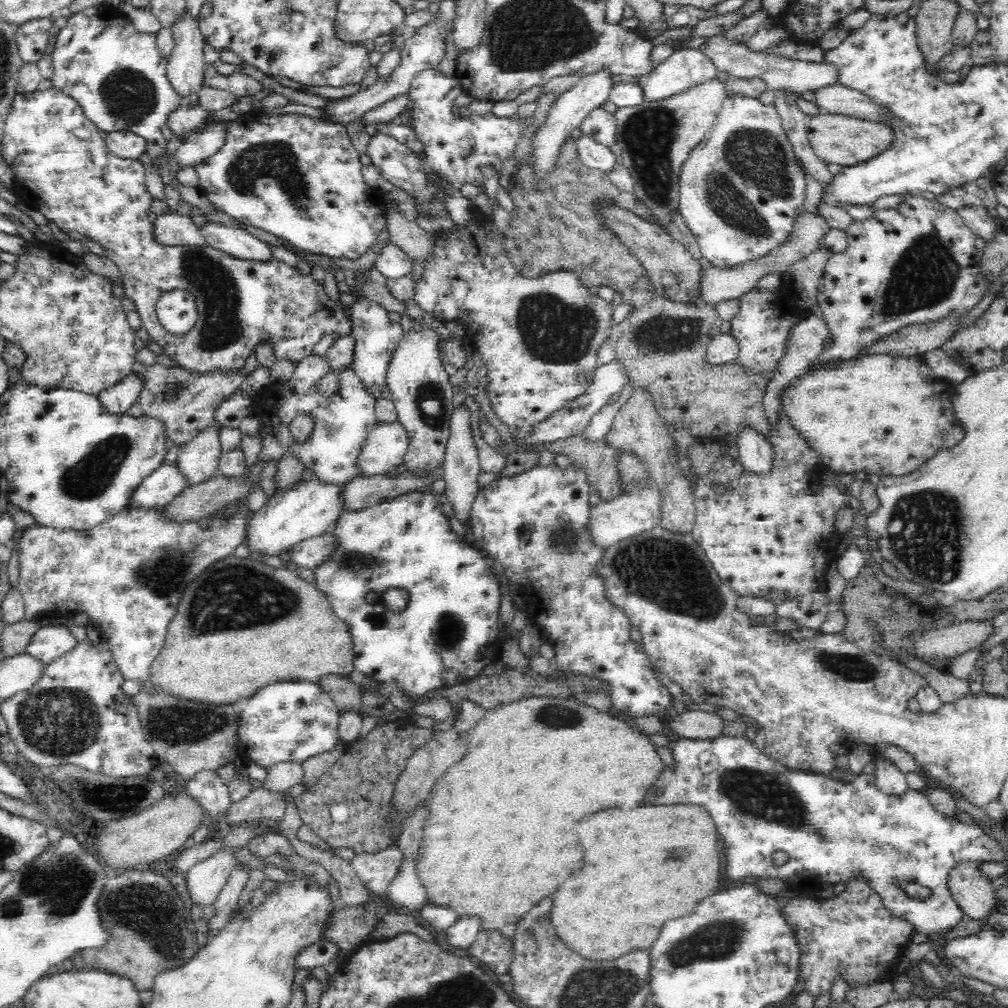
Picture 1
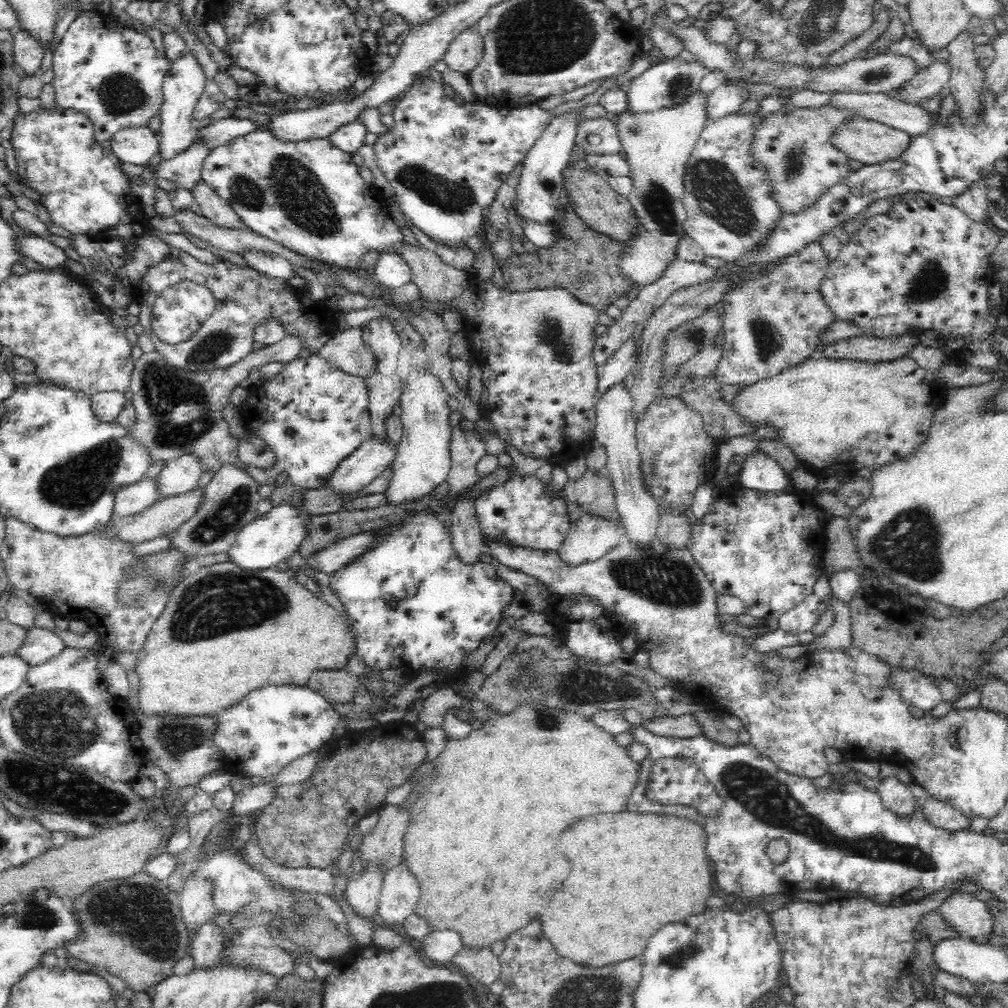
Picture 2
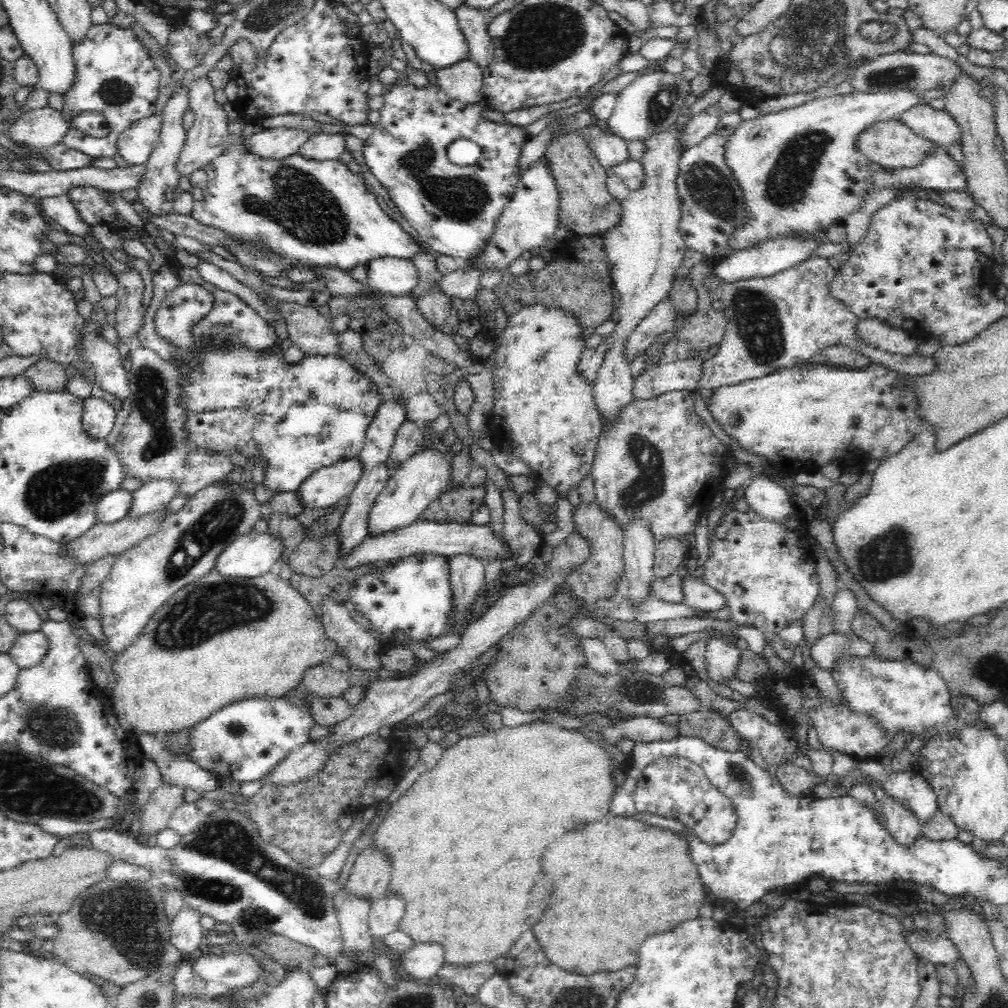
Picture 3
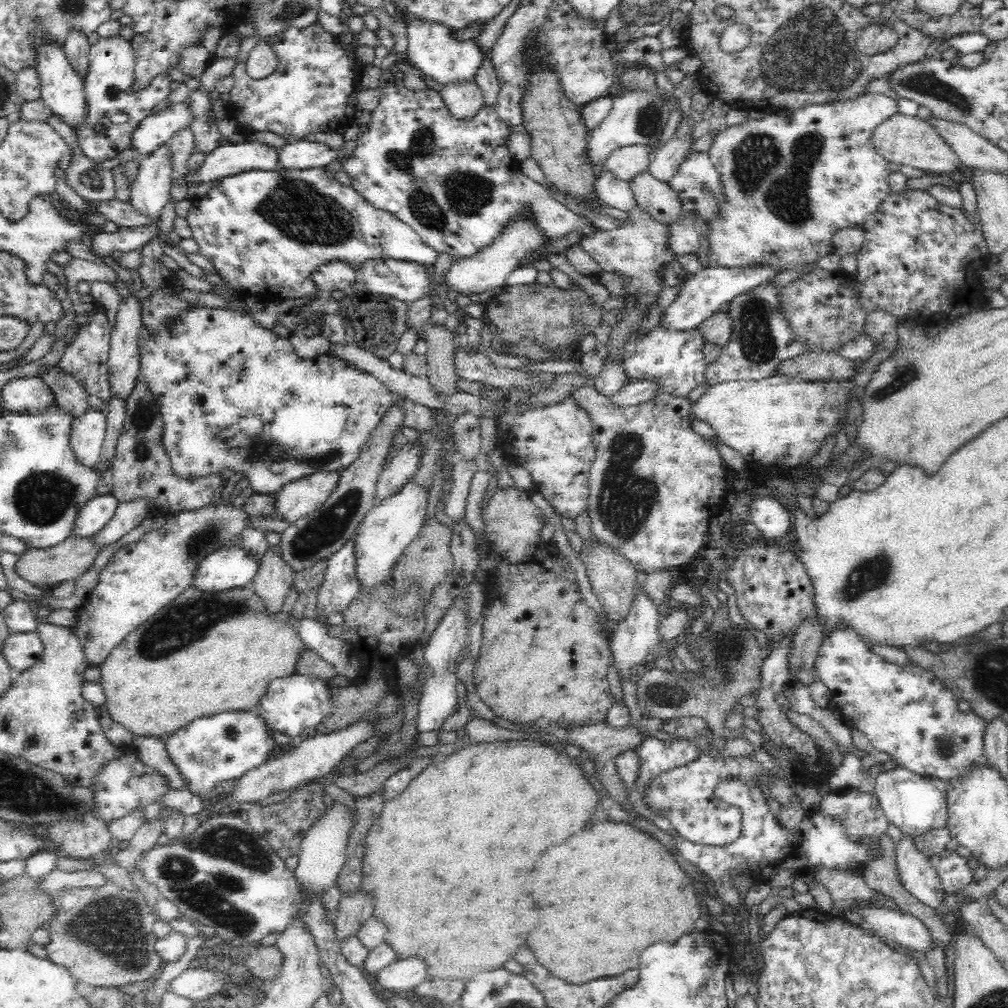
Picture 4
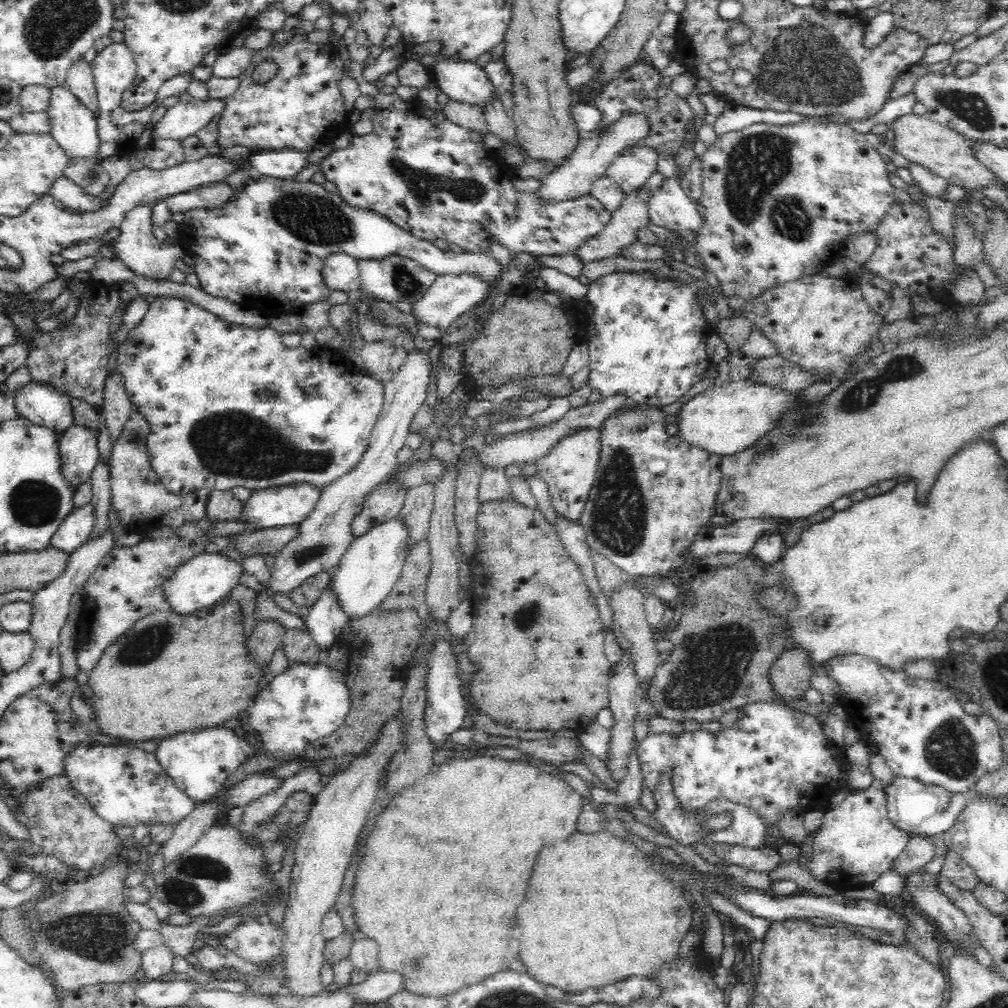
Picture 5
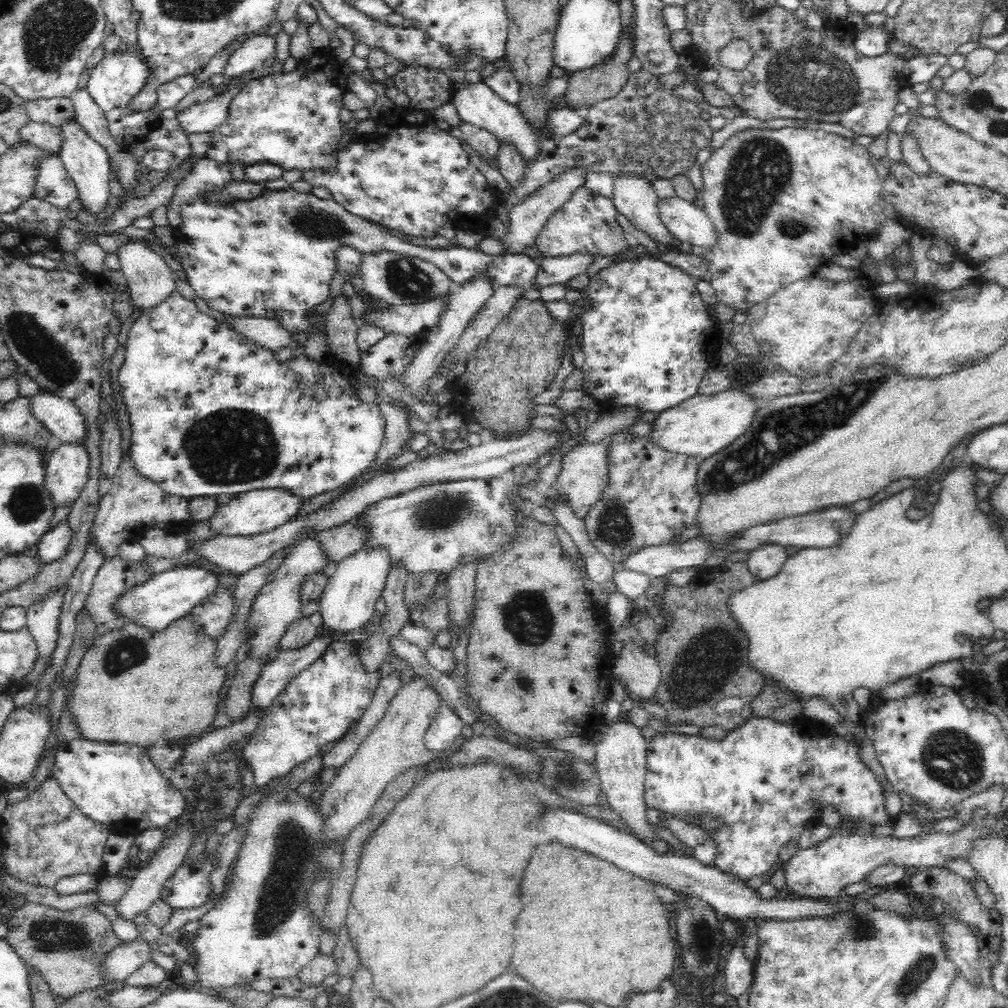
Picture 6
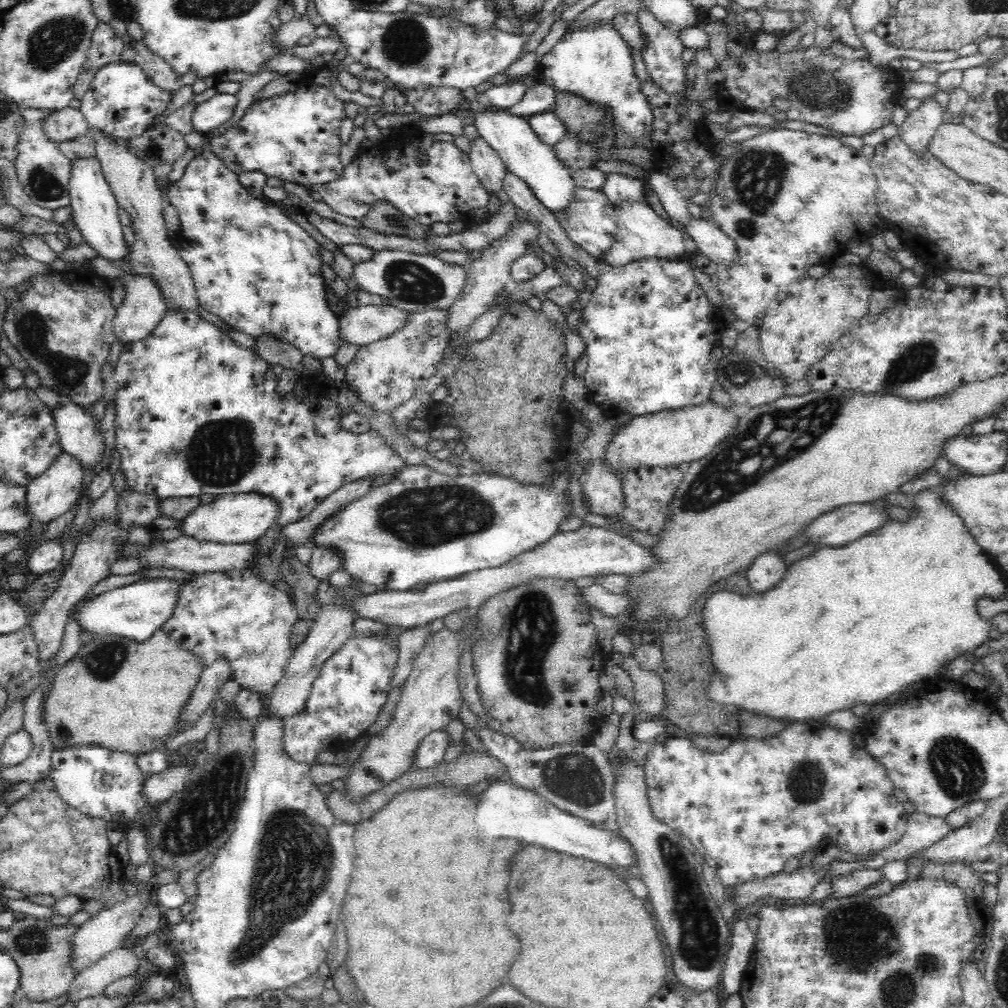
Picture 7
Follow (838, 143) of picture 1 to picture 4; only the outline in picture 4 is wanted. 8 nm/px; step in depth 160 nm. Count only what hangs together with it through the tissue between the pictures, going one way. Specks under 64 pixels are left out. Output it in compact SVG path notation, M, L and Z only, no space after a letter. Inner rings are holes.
M898 113L882 121L873 128L869 138L869 147L888 164L910 166L916 170L928 170L955 176L956 170L962 170L958 155L927 124L918 117Z

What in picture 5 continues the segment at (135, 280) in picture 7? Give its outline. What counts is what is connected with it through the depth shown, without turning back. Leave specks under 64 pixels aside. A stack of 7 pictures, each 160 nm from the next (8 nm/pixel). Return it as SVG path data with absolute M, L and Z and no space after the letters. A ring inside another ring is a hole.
M140 203L126 213L119 227L121 234L116 238L114 258L120 260L140 275L146 275L156 280L168 280L170 274L175 269L177 258L166 244L157 240L154 234L152 234L153 225L151 217L153 216L153 211L152 203Z

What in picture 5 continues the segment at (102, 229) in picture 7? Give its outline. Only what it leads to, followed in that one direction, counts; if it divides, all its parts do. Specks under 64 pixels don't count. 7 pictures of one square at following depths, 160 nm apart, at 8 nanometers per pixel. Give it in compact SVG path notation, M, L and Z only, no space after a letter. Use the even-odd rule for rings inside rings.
M66 82L56 83L49 88L46 113L51 124L50 133L62 145L66 155L69 157L92 156L100 160L97 158L99 136L94 111L72 93Z

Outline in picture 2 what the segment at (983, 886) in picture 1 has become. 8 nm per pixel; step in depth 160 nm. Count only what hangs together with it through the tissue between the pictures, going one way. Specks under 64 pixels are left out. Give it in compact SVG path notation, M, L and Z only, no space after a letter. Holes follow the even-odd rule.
M952 893L938 908L939 914L952 926L958 936L983 943L991 942L994 919L988 903L978 900L975 893Z

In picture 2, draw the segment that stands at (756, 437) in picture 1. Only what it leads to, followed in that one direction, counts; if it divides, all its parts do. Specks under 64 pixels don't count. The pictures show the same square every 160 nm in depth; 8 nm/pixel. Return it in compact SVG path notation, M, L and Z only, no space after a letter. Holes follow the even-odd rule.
M754 451L745 456L737 482L740 486L760 491L781 491L789 486L785 469L770 455L762 451Z

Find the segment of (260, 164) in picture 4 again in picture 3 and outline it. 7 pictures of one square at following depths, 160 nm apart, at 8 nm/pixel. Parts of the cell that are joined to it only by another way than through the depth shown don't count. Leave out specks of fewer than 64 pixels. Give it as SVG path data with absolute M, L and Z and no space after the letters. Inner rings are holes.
M278 126L278 128L263 128L262 132L254 136L246 136L242 139L242 143L246 143L246 147L250 147L254 153L262 157L281 159L298 153L302 144L308 142L311 136L312 134L304 128Z

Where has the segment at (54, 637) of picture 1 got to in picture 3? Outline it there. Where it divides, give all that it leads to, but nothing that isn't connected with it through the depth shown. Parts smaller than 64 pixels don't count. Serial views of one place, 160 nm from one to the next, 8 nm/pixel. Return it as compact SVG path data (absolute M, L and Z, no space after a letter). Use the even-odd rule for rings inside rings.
M41 630L22 633L14 640L9 652L20 670L38 664L50 648L48 637Z

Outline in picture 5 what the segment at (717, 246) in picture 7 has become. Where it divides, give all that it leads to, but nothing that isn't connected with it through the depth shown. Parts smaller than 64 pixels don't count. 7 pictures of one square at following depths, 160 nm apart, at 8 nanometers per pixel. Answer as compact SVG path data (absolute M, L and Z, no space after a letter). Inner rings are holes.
M676 175L664 179L648 199L651 225L677 232L681 237L695 237L704 228L701 209L684 193Z

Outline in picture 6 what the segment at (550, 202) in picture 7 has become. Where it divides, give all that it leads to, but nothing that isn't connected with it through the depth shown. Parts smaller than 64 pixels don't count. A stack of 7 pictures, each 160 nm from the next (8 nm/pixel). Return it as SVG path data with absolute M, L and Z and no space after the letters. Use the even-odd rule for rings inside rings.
M484 81L456 82L453 83L453 92L450 102L457 108L457 112L463 121L472 123L482 129L489 130L504 141L514 141L518 147L518 153L522 153L524 162L530 160L540 146L540 140L535 137L535 132L525 123L516 106L508 104L498 96Z

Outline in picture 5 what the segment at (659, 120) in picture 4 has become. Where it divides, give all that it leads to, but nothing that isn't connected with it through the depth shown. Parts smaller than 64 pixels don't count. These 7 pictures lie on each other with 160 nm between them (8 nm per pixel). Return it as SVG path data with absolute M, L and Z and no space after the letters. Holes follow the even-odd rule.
M640 111L622 113L613 123L602 125L595 131L582 136L574 152L570 154L568 160L562 164L562 167L551 171L543 178L537 194L542 199L550 202L576 199L586 195L591 184L600 175L607 172L607 168L614 158L626 148L630 148L636 142L644 140L644 136L648 136L651 131L652 125L650 125L650 119L648 119L646 113L640 113Z

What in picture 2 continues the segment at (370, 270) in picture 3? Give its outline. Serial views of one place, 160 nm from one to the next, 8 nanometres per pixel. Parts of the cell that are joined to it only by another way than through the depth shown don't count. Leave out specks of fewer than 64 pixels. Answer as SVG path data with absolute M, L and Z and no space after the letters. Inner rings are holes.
M391 252L380 253L374 266L374 273L378 281L390 290L412 282L413 277L404 259Z

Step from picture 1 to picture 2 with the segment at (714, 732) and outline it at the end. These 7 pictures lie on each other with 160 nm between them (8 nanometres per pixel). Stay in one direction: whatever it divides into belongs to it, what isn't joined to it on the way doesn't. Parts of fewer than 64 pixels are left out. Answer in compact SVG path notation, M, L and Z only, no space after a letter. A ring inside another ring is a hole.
M684 714L684 716L660 717L644 722L647 730L657 736L670 738L690 739L703 736L702 724L696 719L695 714Z

